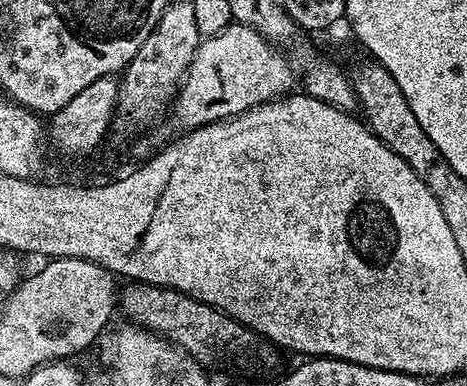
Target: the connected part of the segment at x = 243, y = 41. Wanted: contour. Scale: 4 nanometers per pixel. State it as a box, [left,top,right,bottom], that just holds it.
[170,24,257,128]

